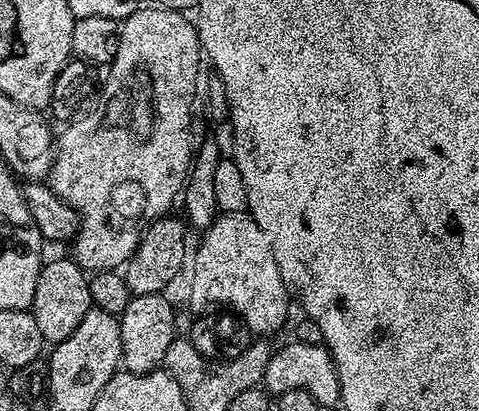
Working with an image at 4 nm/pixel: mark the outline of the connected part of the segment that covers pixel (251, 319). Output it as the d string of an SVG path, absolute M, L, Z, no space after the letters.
M226 212L217 215L209 228L203 229L200 240L200 249L196 252L196 269L192 272L192 289L188 292L188 304L196 311L196 314L204 314L209 311L211 304L225 304L228 308L233 308L238 315L244 319L244 324L252 332L276 332L288 320L288 296L290 300L290 289L285 284L282 274L278 270L278 262L274 258L274 250L270 246L270 238L266 238L266 234L262 230L262 226L258 226L258 222L254 222L254 218L248 212Z

